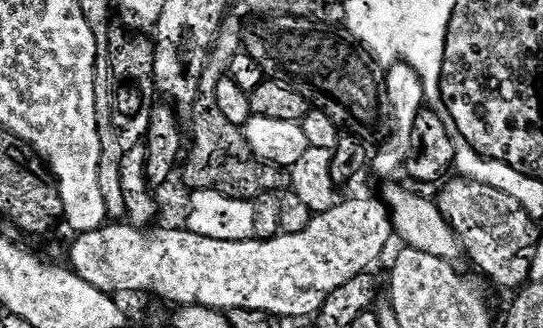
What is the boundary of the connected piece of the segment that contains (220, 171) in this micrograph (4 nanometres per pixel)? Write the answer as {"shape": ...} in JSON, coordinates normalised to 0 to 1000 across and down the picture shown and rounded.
{"shape":[[[414,52],[413,76],[407,79],[398,110],[398,128],[390,137],[390,162],[385,165],[383,189],[376,201],[376,226],[368,235],[368,302],[350,329],[354,421],[350,409],[350,454],[335,494],[335,530],[339,518],[339,555],[346,564],[348,582],[385,579],[409,585],[409,598],[418,604],[468,610],[495,576],[494,543],[486,534],[488,497],[481,494],[453,439],[448,393],[424,378],[424,366],[409,354],[396,293],[401,244],[414,238],[431,171],[444,162],[446,119],[453,104],[448,73],[427,52]]]}

